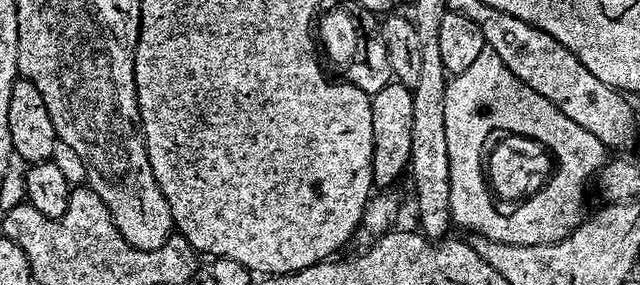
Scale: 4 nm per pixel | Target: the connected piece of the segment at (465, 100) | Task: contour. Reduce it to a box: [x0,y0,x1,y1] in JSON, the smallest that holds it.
[446,45,606,245]

